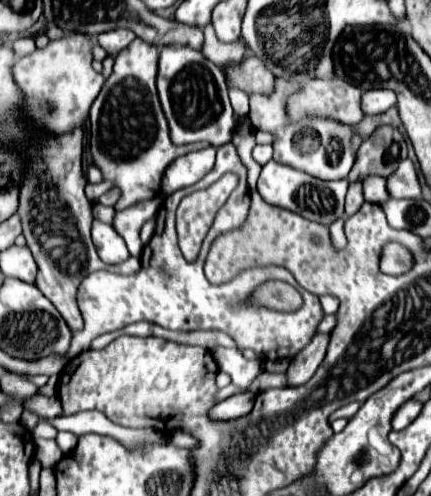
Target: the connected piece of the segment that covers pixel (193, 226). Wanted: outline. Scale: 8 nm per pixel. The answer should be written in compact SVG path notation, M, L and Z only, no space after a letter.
M227 172L209 188L193 192L181 200L177 208L177 234L179 248L187 260L197 258L215 214L227 202L237 184L239 176L235 172Z

